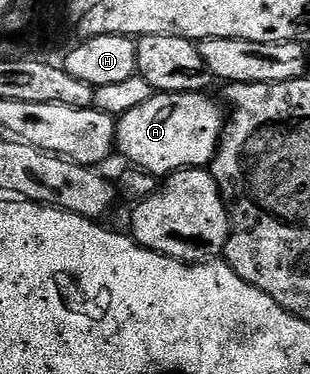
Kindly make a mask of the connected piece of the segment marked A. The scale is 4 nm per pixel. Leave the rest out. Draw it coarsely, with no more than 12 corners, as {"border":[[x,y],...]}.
{"border":[[206,92],[154,93],[114,128],[155,176],[209,167],[224,125]]}

